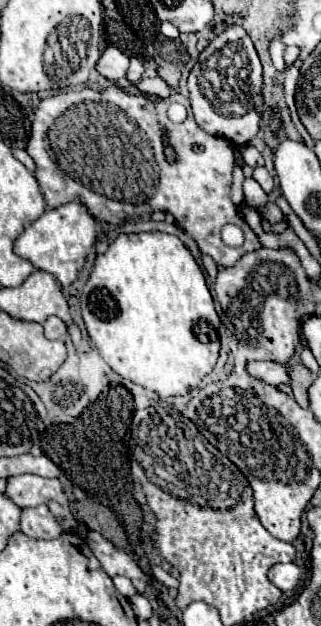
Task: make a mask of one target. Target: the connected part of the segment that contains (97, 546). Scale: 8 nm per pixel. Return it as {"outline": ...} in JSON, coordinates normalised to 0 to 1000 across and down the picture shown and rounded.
{"outline":[[[296,848],[274,851],[271,867],[315,899],[318,909],[346,923],[361,922],[361,919],[386,919],[411,928],[411,935],[430,941],[430,947],[445,949],[452,946],[461,923],[402,885],[361,877],[343,864]]]}

